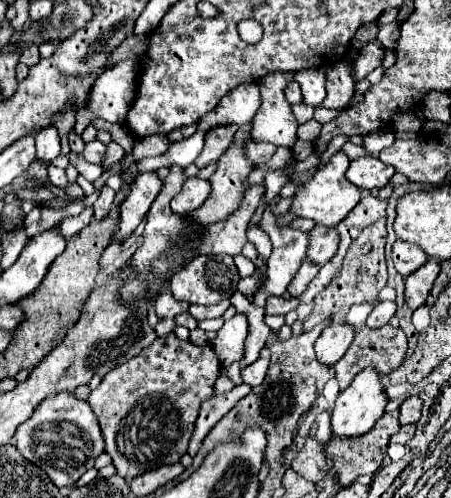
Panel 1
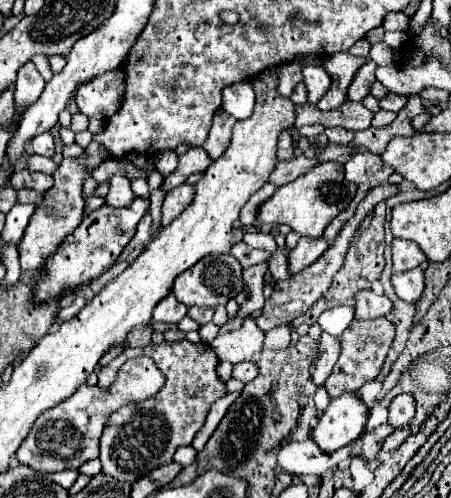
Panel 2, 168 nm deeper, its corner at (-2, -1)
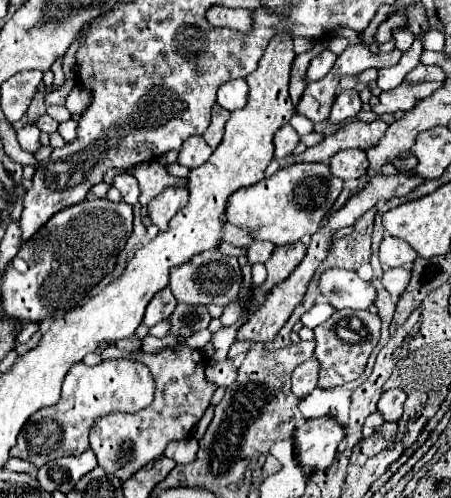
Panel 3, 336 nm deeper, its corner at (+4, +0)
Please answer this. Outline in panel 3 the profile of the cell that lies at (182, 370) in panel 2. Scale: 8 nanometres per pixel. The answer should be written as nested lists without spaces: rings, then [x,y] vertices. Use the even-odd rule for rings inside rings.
[[[110,345],[106,351],[102,351],[102,361],[120,357],[144,363],[152,371],[156,381],[154,401],[146,409],[138,413],[110,413],[98,419],[90,431],[90,449],[96,453],[98,465],[106,473],[118,477],[120,481],[126,481],[140,467],[162,457],[170,441],[188,439],[190,431],[204,415],[218,387],[206,379],[206,357],[202,355],[202,351],[190,349],[188,345],[164,347],[158,353],[124,353],[116,345]]]

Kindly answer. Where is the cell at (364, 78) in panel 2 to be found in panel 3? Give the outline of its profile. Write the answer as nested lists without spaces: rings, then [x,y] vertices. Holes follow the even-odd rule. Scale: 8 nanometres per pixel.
[[[358,89],[340,91],[336,101],[334,101],[334,107],[332,107],[328,121],[334,123],[334,125],[340,125],[340,123],[352,119],[360,109],[362,109],[362,101],[360,101],[360,95],[358,95]]]

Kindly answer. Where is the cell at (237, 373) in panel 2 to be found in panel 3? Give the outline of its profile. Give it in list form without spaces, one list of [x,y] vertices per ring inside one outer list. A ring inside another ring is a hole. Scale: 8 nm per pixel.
[[[226,359],[222,363],[216,363],[216,365],[208,365],[206,367],[206,377],[216,383],[218,387],[228,387],[232,385],[236,379],[238,379],[238,369],[236,365],[232,363],[232,359]]]

